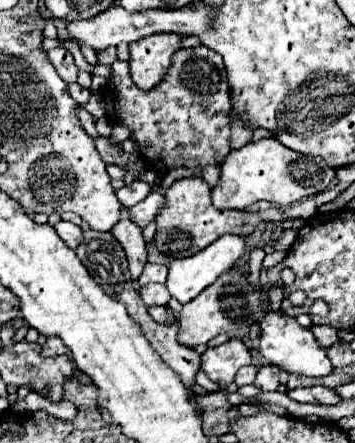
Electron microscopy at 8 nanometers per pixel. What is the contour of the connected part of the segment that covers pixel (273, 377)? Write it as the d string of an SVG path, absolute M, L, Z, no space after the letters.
M264 365L260 367L256 379L254 379L254 387L258 387L260 391L274 391L278 387L278 371L274 365Z

